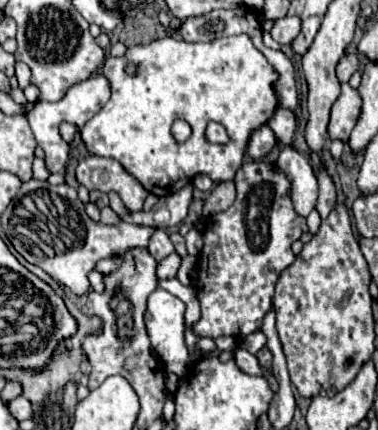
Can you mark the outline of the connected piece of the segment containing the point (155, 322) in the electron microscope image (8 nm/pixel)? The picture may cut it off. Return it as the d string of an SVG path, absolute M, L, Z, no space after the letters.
M156 287L150 293L150 297L148 297L148 309L144 313L144 323L146 323L146 331L150 335L150 343L152 343L154 353L166 365L166 371L176 373L178 377L186 375L186 371L188 371L188 357L190 357L188 347L184 343L184 331L186 331L184 309L186 309L186 305L178 297L174 297L172 293L164 291L162 287Z

